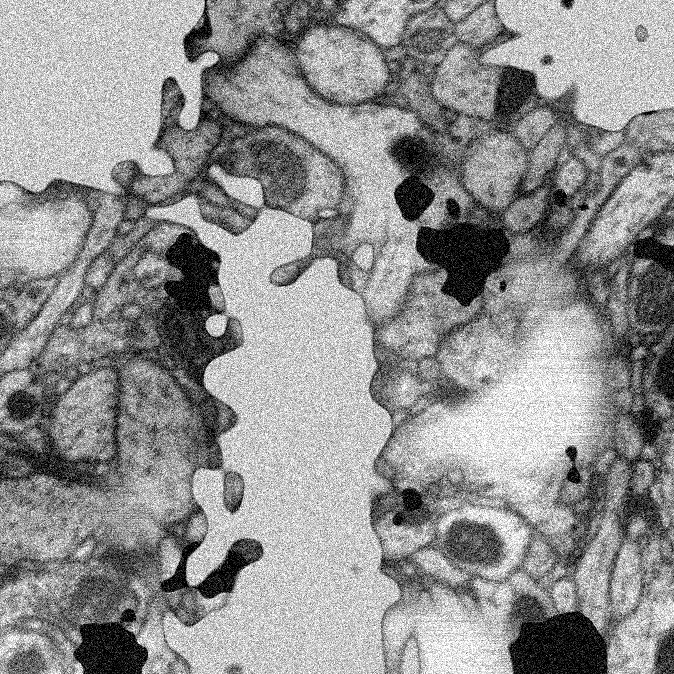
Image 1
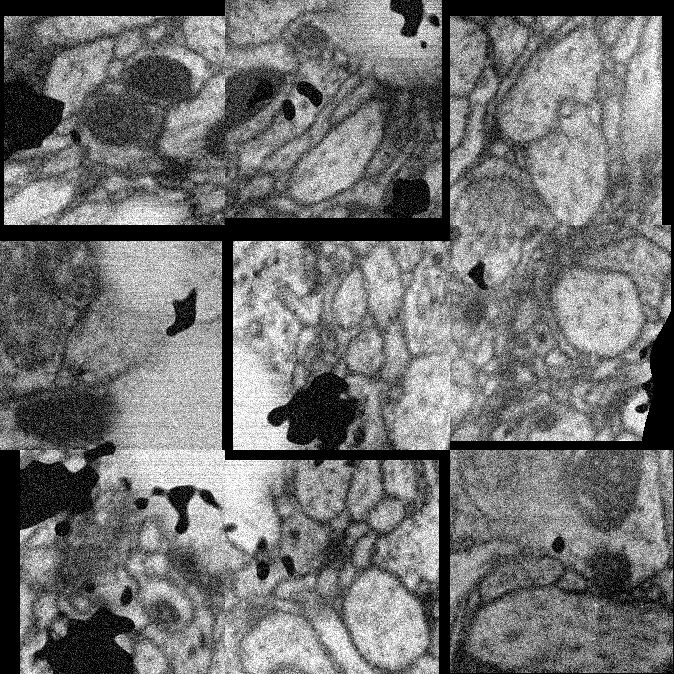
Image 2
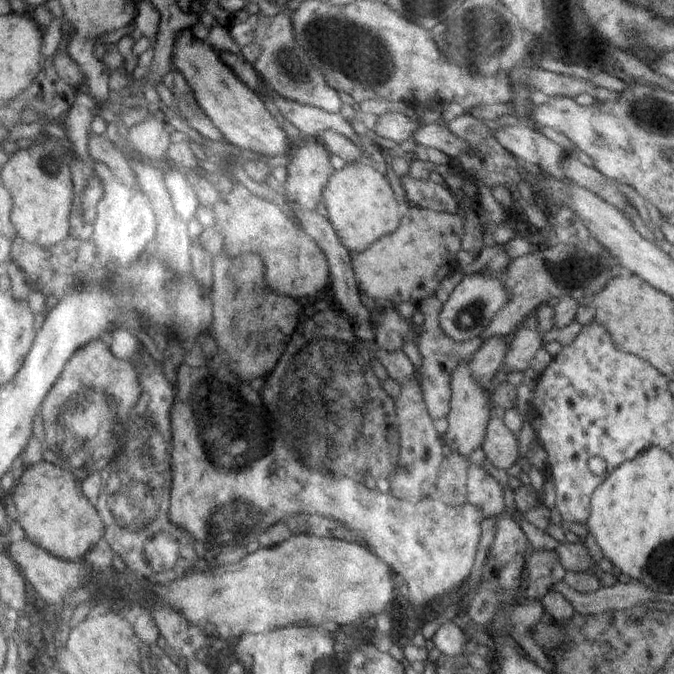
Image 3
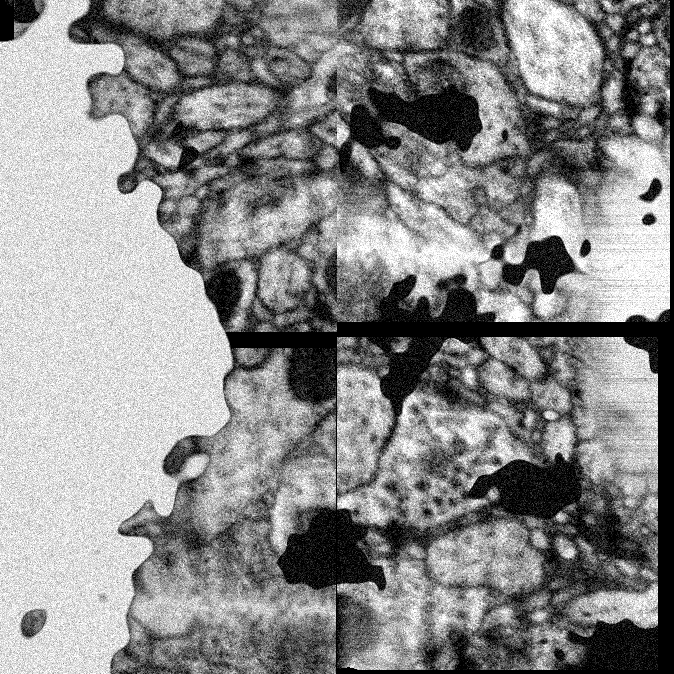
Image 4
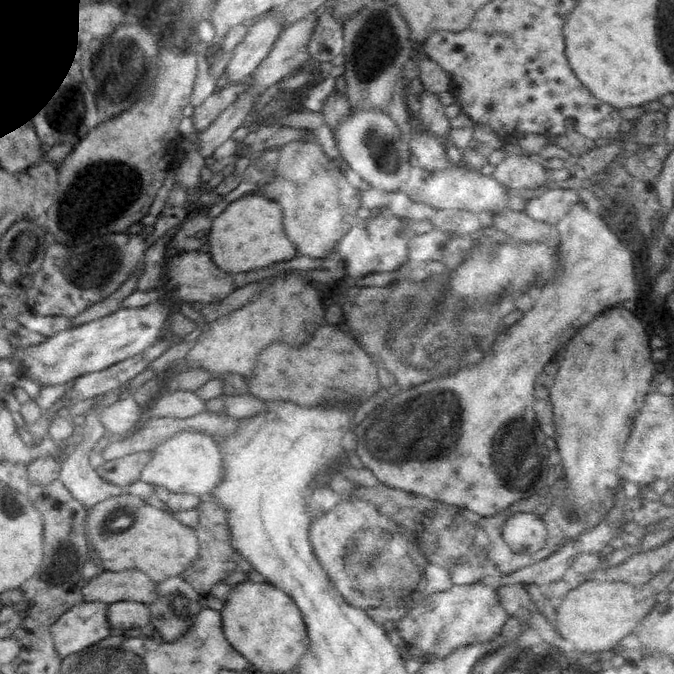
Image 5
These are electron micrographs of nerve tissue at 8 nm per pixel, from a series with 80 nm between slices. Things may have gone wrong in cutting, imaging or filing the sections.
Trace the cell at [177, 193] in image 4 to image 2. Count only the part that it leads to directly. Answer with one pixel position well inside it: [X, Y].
[205, 199]

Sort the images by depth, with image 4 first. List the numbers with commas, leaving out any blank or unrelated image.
4, 2, 3, 5, 1

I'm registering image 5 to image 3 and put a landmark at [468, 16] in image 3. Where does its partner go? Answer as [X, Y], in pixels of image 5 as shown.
[100, 84]

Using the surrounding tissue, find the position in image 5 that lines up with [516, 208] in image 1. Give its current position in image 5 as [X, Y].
[177, 406]

